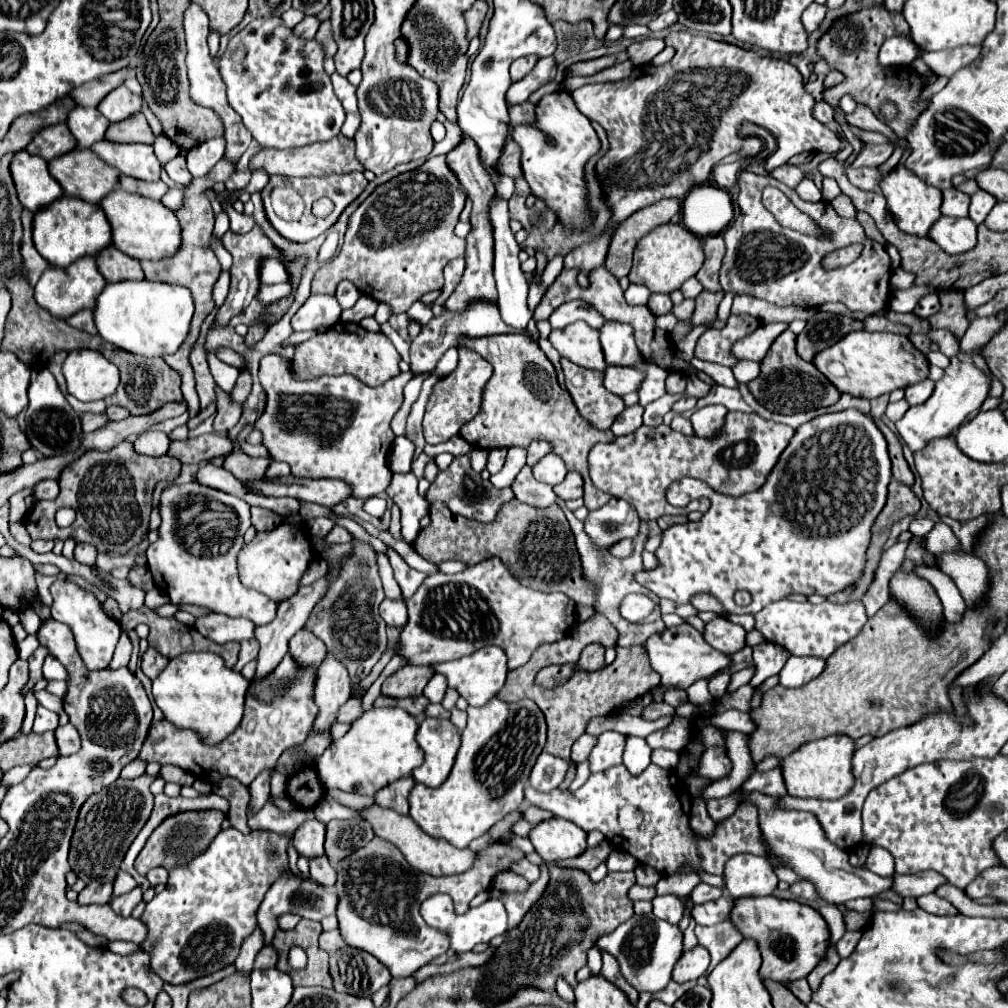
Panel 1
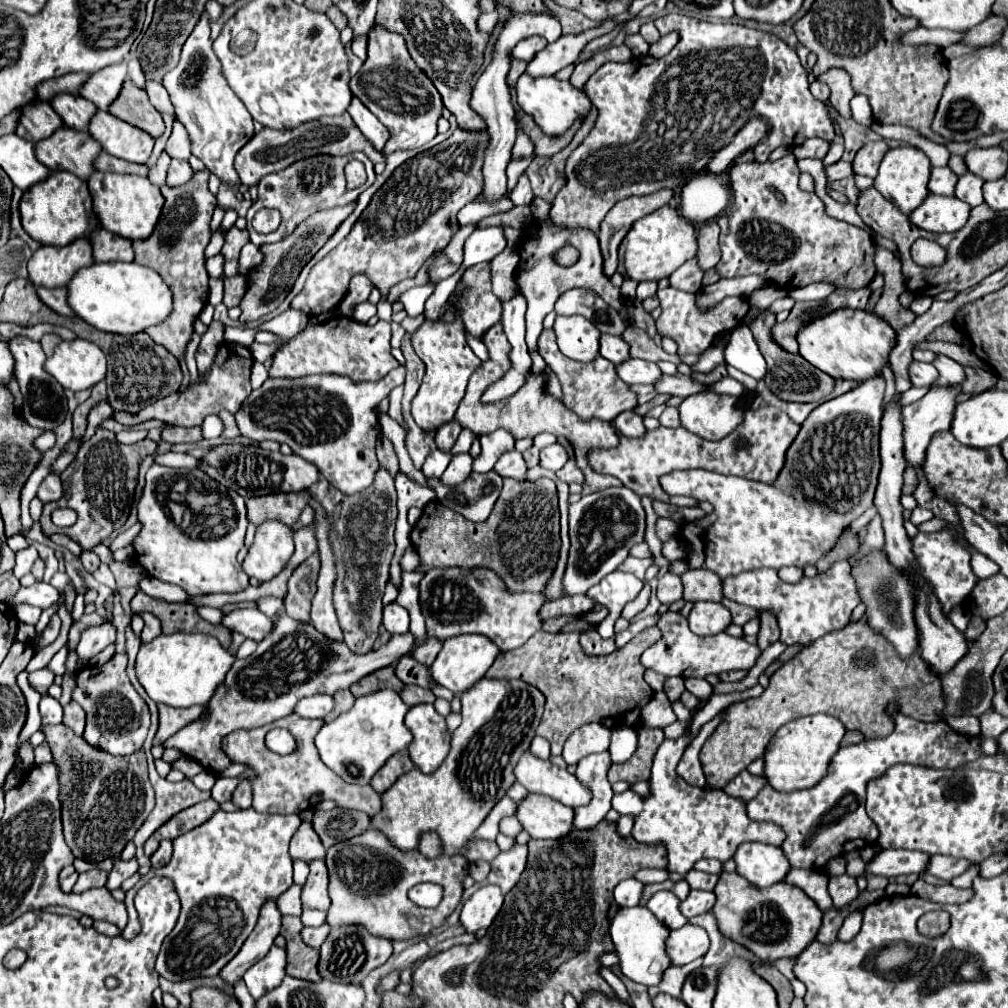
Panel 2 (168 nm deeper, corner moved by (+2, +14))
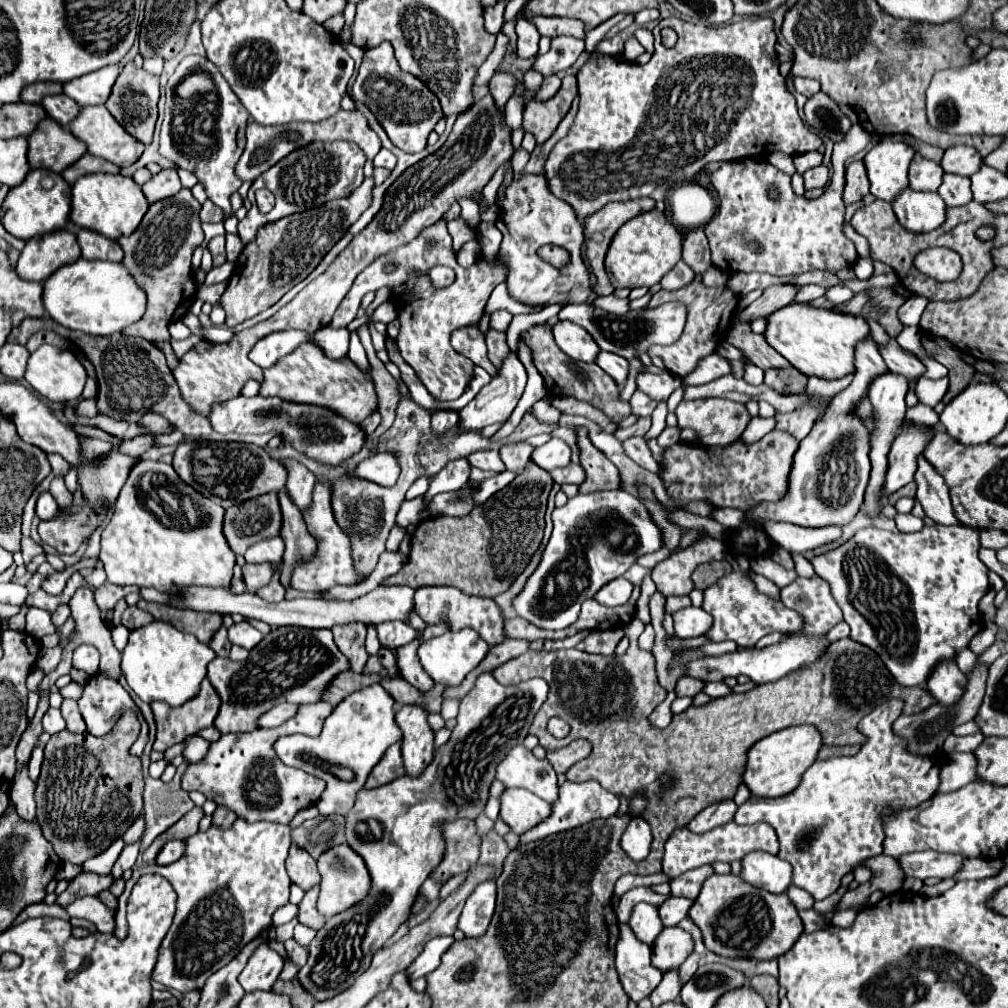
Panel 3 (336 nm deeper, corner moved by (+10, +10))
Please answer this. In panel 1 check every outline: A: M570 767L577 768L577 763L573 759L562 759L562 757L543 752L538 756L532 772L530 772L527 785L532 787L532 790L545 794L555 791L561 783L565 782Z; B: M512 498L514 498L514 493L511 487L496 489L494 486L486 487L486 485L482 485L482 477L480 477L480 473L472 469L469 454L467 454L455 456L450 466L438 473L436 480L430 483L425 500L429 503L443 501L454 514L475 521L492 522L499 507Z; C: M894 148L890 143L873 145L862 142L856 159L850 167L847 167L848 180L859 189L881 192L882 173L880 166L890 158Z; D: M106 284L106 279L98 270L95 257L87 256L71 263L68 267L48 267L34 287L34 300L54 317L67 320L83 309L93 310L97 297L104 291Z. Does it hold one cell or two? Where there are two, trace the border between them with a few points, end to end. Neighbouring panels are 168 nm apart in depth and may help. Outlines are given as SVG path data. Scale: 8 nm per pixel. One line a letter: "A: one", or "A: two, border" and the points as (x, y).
A: one
B: one
C: two, border (851, 166), (865, 165), (879, 166)
D: one

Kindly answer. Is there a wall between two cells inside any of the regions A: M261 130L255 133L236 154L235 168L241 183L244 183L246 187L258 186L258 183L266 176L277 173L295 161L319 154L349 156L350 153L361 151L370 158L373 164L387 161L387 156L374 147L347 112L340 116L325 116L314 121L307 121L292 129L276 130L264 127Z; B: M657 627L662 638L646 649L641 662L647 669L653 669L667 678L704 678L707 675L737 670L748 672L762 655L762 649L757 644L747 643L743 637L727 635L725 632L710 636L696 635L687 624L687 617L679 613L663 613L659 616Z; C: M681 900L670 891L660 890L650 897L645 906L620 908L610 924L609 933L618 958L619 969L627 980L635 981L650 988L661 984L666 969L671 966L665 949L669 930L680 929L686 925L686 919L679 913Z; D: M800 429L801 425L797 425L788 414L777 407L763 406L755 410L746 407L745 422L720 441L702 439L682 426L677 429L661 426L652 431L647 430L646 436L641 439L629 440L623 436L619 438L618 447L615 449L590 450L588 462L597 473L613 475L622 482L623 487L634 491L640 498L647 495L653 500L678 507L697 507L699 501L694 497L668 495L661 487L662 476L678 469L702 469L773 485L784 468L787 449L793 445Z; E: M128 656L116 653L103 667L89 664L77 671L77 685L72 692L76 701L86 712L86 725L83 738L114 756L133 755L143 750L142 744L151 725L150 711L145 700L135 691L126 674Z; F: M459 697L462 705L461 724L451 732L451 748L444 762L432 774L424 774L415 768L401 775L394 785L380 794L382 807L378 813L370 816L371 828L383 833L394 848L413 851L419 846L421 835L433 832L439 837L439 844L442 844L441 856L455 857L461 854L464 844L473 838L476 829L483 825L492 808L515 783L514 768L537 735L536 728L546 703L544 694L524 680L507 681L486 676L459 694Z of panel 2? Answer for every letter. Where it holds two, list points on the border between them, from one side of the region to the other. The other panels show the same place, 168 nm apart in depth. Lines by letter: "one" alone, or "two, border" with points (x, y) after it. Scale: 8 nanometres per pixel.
A: one
B: one
C: two, border (644, 906), (657, 918), (669, 929)
D: one
E: one
F: one

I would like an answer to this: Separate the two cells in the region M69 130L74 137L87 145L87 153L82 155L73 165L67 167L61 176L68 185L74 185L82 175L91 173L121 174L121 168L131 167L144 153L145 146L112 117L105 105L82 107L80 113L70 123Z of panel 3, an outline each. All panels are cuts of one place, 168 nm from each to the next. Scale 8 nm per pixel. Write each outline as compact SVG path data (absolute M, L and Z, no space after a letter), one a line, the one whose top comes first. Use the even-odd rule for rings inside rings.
M105 105L82 107L77 117L70 123L69 130L74 137L86 143L87 153L111 161L120 168L131 167L144 153L143 143L135 137L131 137L130 133L112 117Z
M91 153L82 155L78 161L75 161L73 165L67 167L61 176L66 180L68 185L74 185L75 181L82 175L88 175L91 173L108 173L108 174L121 174L121 168L111 161L106 161Z

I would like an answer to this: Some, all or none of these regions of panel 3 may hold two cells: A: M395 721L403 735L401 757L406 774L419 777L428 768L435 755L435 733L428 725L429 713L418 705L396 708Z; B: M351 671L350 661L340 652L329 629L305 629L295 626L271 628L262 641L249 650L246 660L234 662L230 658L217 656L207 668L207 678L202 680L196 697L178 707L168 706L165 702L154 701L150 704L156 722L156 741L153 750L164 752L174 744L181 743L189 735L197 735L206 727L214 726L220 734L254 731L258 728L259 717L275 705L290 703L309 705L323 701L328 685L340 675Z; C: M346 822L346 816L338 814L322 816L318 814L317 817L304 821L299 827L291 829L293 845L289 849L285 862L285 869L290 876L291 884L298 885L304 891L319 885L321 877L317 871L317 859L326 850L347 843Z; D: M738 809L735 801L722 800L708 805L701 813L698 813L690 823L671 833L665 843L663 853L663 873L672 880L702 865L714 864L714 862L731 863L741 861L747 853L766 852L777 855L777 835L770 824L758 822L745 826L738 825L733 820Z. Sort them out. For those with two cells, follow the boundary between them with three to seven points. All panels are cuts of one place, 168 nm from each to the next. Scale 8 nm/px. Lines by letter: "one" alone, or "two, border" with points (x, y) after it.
A: one
B: two, border (207, 678), (219, 699), (218, 712), (213, 720), (213, 725)
C: two, border (293, 844), (302, 847), (316, 859)
D: two, border (733, 820), (700, 833), (691, 831), (687, 825)

